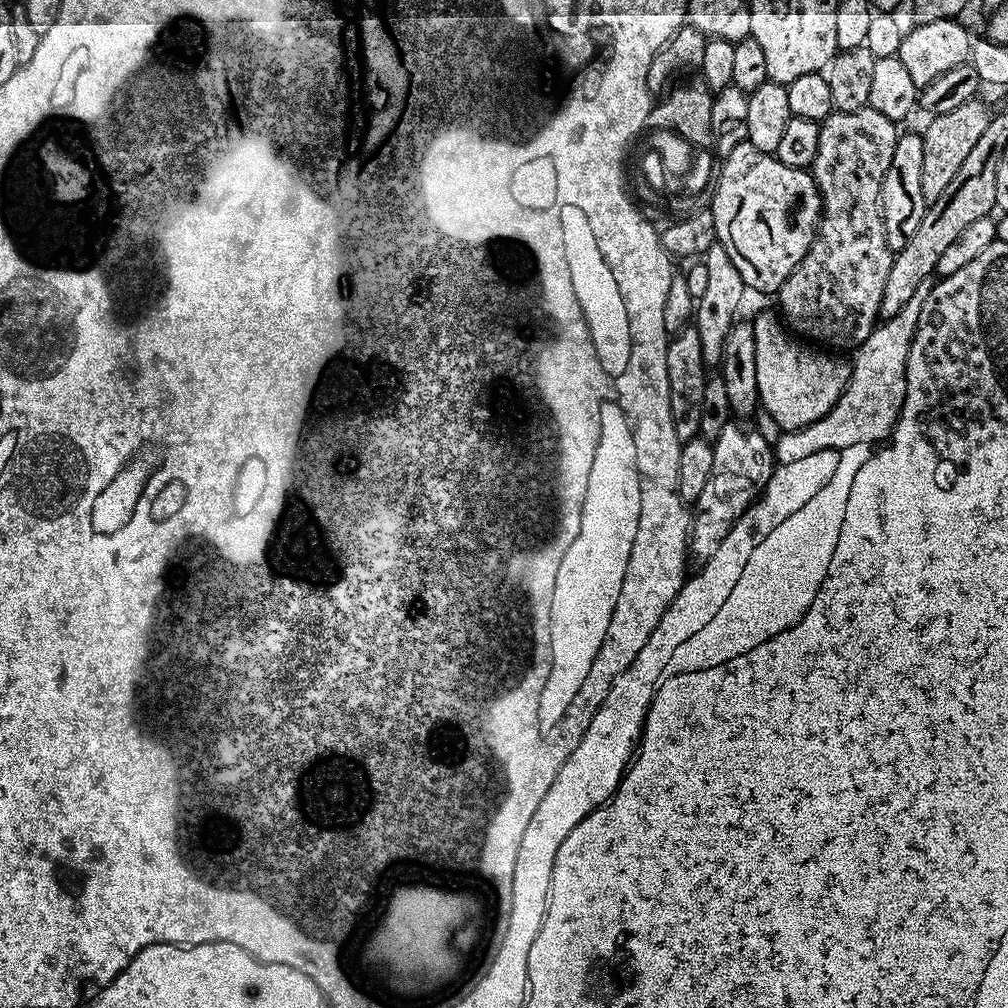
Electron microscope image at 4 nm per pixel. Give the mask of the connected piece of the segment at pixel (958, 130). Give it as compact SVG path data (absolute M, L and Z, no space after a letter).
M977 98L970 102L963 103L962 106L958 106L957 109L948 113L942 113L931 117L928 121L929 124L923 129L922 135L924 137L923 142L923 156L922 156L922 173L921 173L921 189L922 198L925 205L931 205L944 193L947 186L950 184L954 175L958 172L959 167L962 166L963 159L970 154L971 148L978 142L982 136L982 132L986 130L986 126L989 125L992 114L988 112L983 99Z

